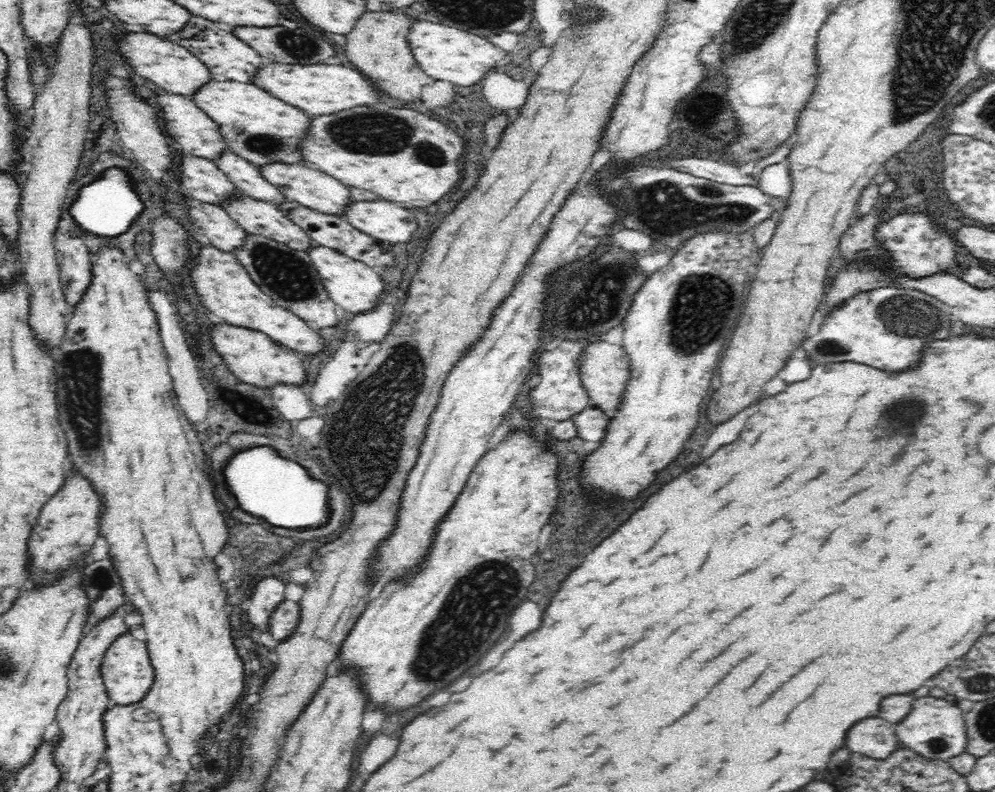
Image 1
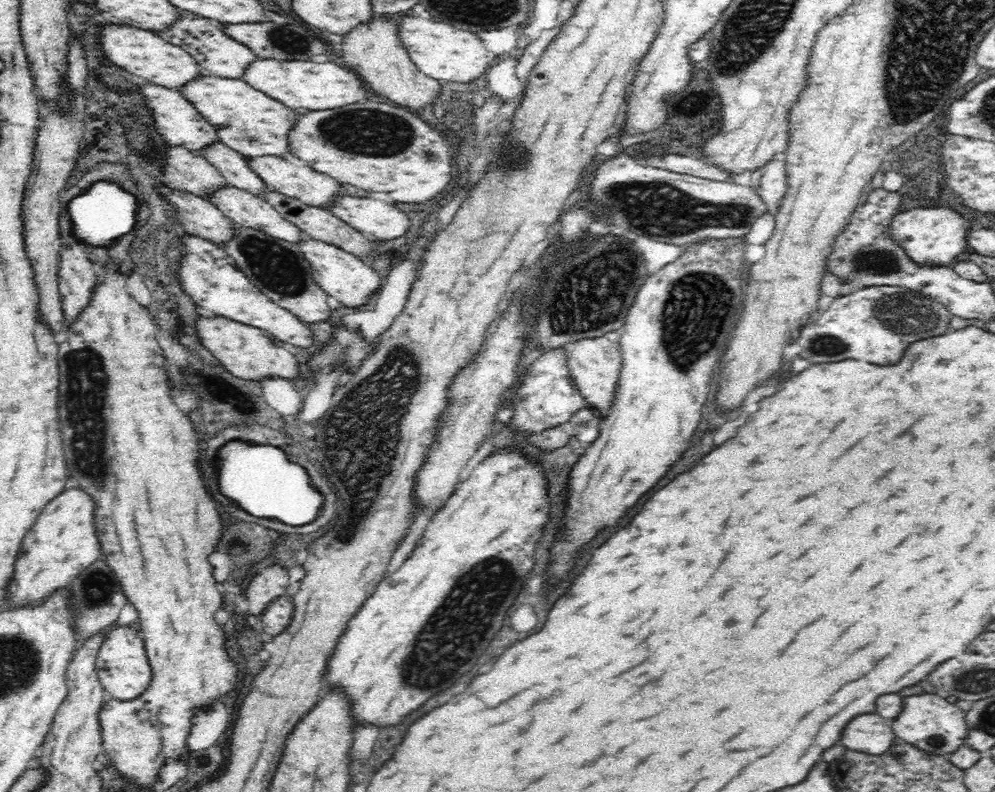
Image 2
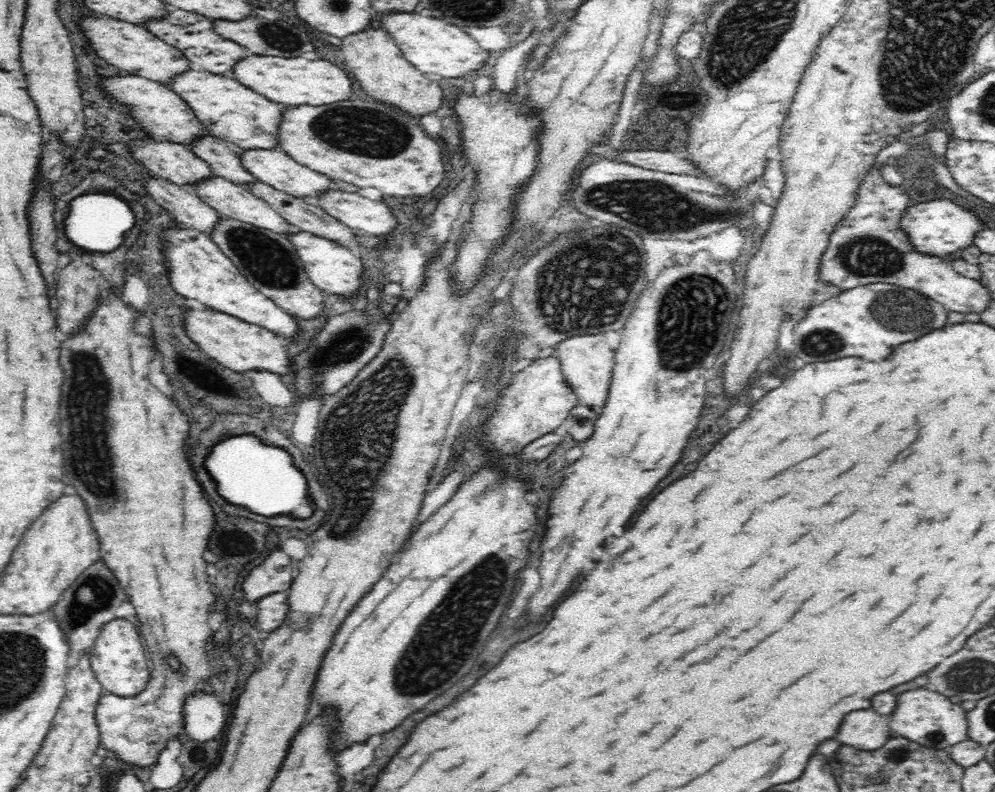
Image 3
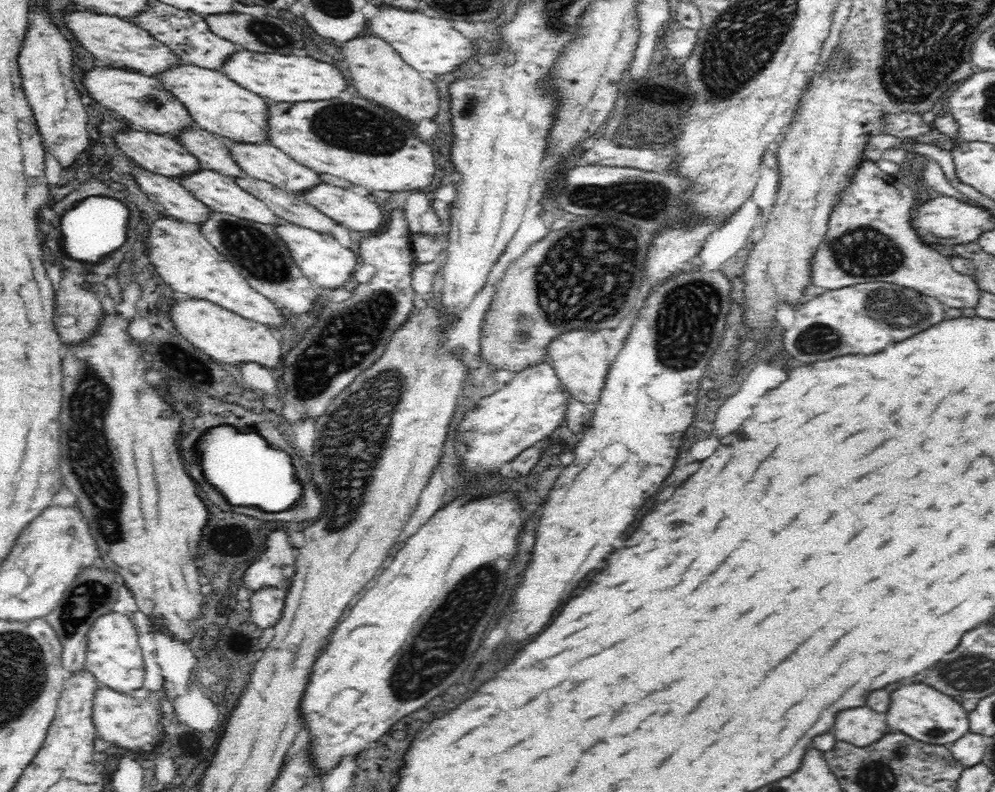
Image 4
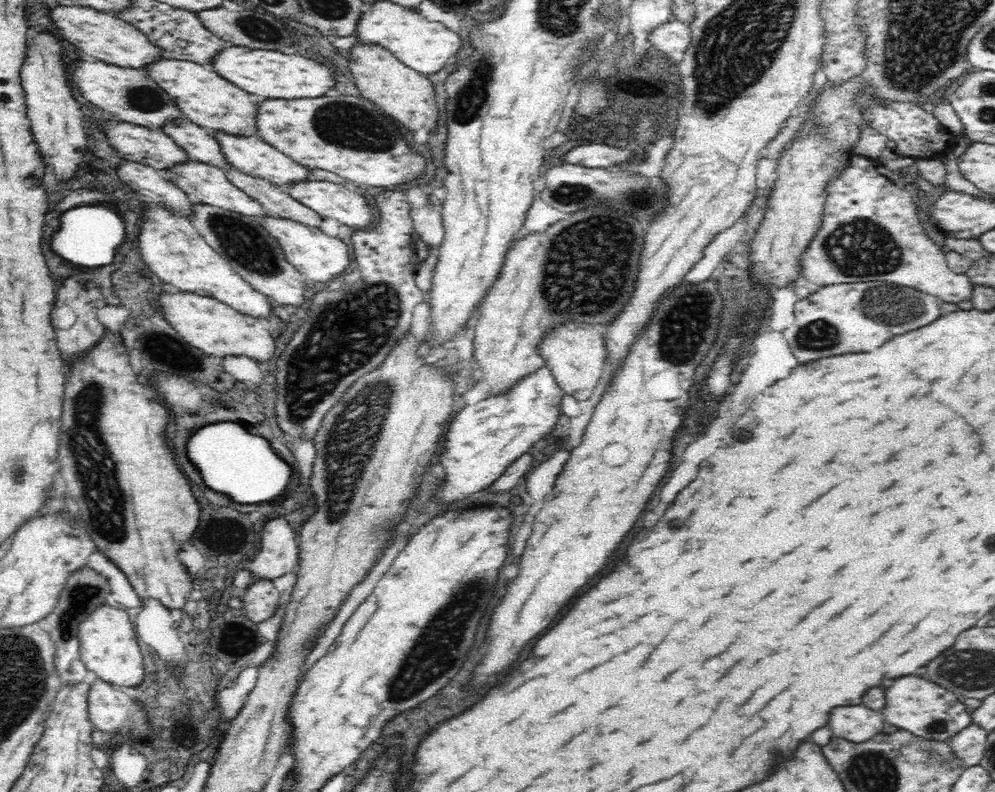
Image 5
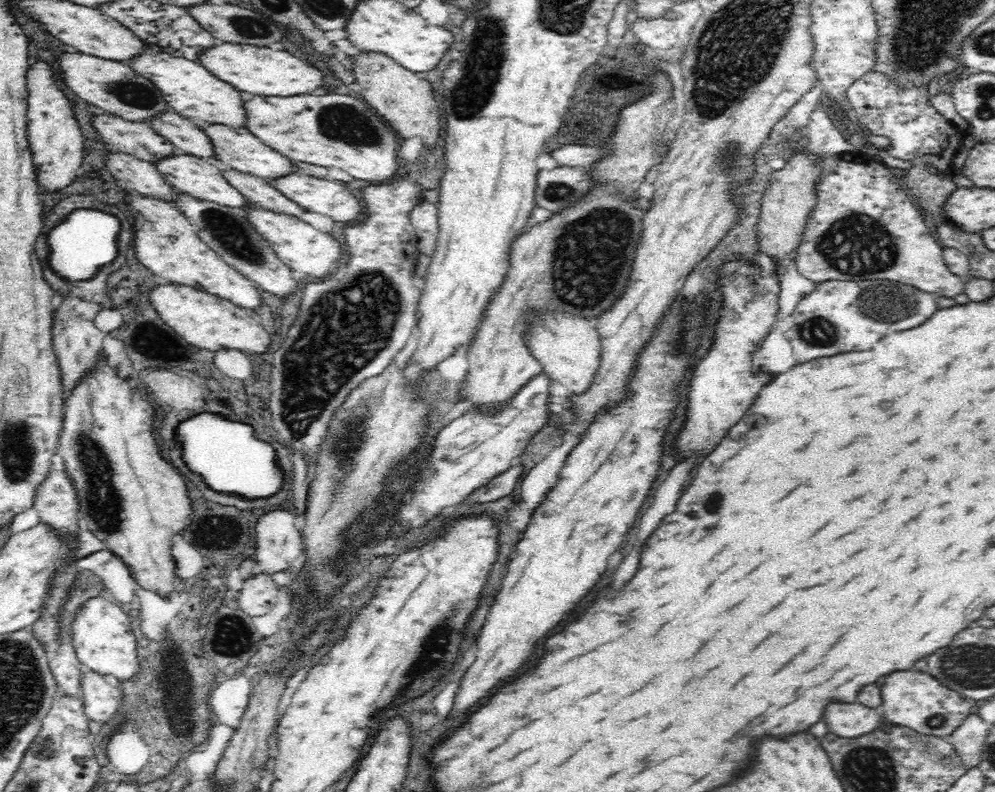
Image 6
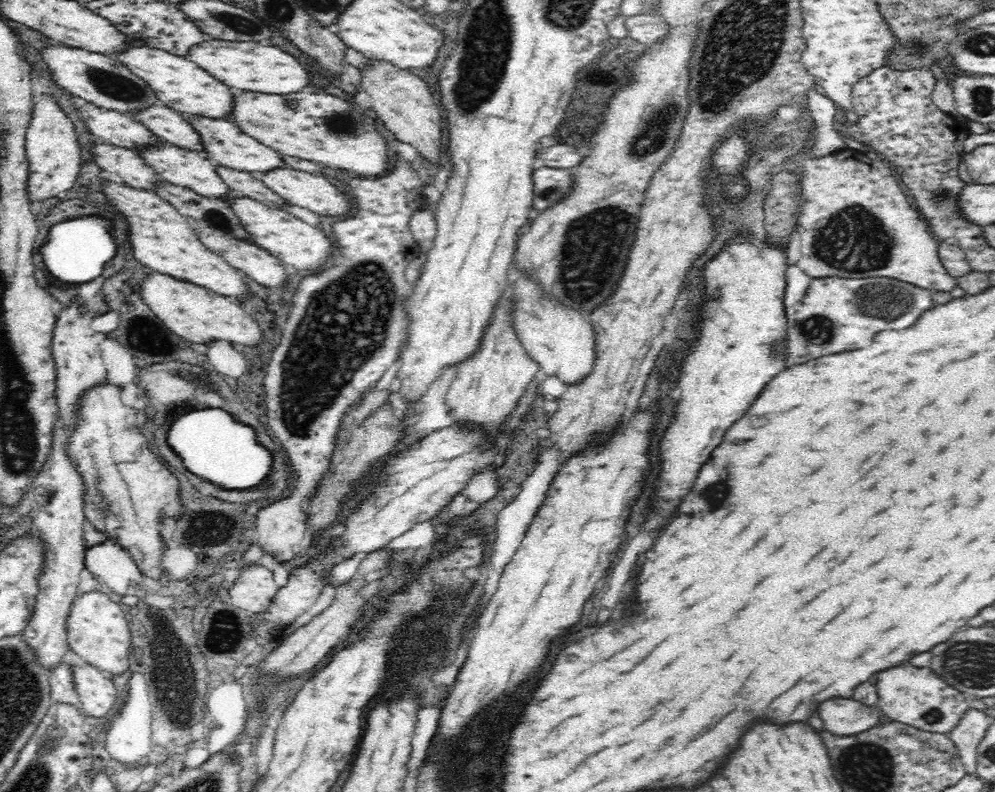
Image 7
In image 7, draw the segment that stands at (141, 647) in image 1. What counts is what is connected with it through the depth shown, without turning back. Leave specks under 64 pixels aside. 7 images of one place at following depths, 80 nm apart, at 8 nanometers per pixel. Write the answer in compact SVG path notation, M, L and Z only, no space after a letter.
M89 591L78 596L72 604L66 624L67 643L86 664L108 676L122 676L130 670L132 633L122 604L116 603L102 591Z

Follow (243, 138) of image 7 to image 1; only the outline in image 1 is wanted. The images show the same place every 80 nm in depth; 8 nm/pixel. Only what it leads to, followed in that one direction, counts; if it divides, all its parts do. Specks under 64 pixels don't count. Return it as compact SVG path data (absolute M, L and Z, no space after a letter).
M268 164L268 166L260 168L260 170L270 184L277 186L286 195L288 201L300 203L310 210L330 216L342 217L346 212L346 208L353 202L350 199L348 185L322 171L300 164Z

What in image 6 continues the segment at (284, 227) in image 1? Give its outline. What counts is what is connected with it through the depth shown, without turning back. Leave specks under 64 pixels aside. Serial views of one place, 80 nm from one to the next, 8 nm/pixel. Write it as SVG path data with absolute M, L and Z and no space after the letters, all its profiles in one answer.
M174 154L170 158L160 160L156 168L168 183L175 186L180 193L193 196L196 200L219 204L221 207L248 209L249 200L236 190L223 175L222 167L211 160L190 156L188 154Z

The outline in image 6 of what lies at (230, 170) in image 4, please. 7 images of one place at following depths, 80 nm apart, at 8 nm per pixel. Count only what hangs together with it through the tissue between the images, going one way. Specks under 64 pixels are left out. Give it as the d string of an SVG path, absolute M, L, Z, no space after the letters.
M164 112L150 123L156 132L174 143L175 154L188 154L215 162L214 143L199 123L176 112Z

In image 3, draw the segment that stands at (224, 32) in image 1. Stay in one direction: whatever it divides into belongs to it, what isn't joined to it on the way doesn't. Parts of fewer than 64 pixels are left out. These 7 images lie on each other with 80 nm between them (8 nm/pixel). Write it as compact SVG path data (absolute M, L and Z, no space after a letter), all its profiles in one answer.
M170 6L170 8L171 12L164 20L148 22L148 24L143 26L148 28L157 37L160 37L160 40L182 49L186 57L192 62L192 69L194 71L231 76L236 64L251 55L251 52L245 46L225 39L222 35L218 34L216 29L214 29L214 19L182 11L174 6Z

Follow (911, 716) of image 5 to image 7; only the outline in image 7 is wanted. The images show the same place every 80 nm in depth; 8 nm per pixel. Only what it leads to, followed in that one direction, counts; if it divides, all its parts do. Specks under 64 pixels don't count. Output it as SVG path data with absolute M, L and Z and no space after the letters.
M892 668L892 672L884 672L884 676L876 678L876 688L880 690L878 706L890 720L914 726L922 732L947 735L971 709L968 704L969 698L946 684L944 680L940 680L930 668Z

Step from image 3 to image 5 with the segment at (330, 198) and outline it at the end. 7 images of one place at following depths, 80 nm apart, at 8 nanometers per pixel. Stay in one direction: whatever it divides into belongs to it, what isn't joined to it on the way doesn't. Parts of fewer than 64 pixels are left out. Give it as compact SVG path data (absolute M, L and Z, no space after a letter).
M308 180L284 187L300 203L308 205L323 217L334 218L356 231L372 226L374 212L368 200L345 184L322 180Z

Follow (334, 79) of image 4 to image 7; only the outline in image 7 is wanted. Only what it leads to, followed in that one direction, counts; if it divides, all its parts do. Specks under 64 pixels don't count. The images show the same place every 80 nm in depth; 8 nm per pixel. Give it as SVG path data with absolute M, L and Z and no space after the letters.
M210 40L194 46L188 59L238 92L288 95L306 90L306 86L314 82L314 76L294 56L278 47L263 46L257 42Z

